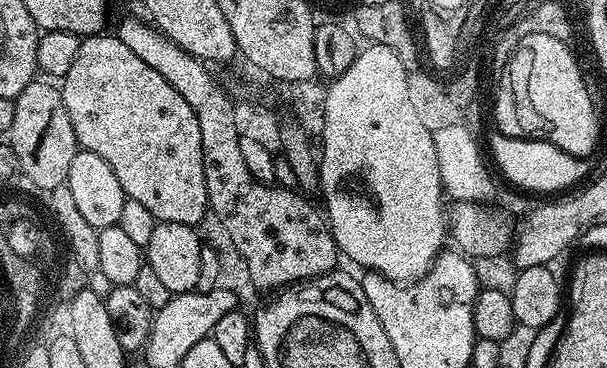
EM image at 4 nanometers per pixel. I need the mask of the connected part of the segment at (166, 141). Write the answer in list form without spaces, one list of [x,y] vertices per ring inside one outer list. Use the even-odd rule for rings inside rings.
[[[98,34],[86,36],[79,46],[79,54],[75,54],[75,62],[71,70],[60,81],[63,106],[67,110],[67,118],[71,118],[71,126],[75,126],[75,138],[84,151],[99,154],[103,162],[115,170],[115,178],[119,178],[119,186],[123,186],[126,197],[140,202],[151,210],[151,214],[160,222],[183,222],[200,225],[205,212],[210,211],[207,194],[207,178],[203,174],[203,138],[199,134],[199,118],[195,118],[195,110],[139,54],[135,54],[115,34]]]

